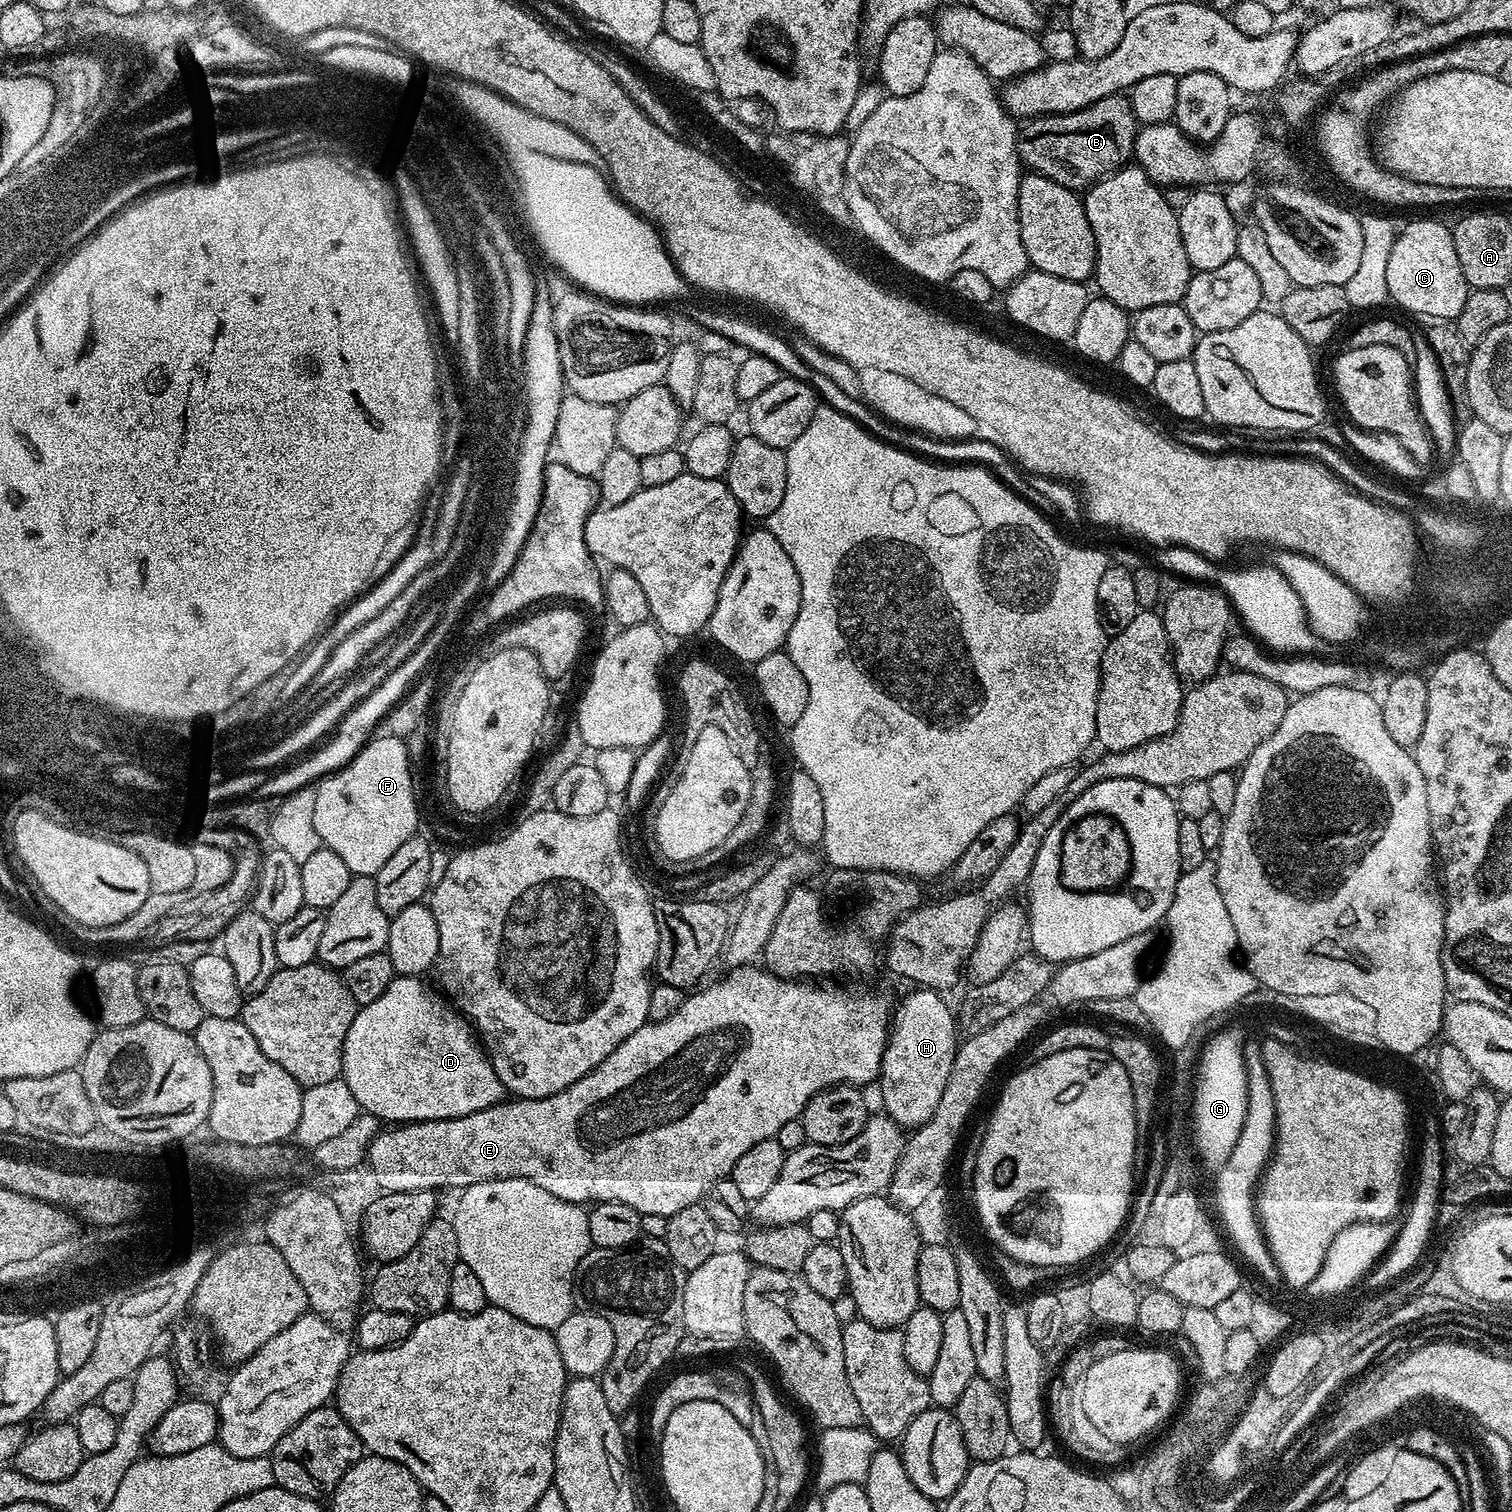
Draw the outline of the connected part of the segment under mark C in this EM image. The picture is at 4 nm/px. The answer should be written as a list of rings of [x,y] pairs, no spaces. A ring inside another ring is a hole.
[[[1412,220],[1408,225],[1399,229],[1396,241],[1394,242],[1394,250],[1390,250],[1390,263],[1386,265],[1386,286],[1388,287],[1388,295],[1391,303],[1401,304],[1408,312],[1417,312],[1420,316],[1435,320],[1455,321],[1458,314],[1462,314],[1462,306],[1466,306],[1466,298],[1469,294],[1468,283],[1462,274],[1462,266],[1458,266],[1458,253],[1454,251],[1454,238],[1452,237],[1451,227],[1446,223],[1439,224],[1436,220]]]

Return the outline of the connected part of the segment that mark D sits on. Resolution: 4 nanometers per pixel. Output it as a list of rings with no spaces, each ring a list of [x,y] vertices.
[[[397,976],[382,990],[379,998],[374,1002],[363,1005],[357,1011],[354,1022],[346,1034],[344,1043],[344,1070],[342,1079],[346,1086],[350,1086],[350,1094],[358,1101],[361,1109],[367,1115],[377,1116],[381,1122],[415,1122],[417,1120],[453,1120],[474,1114],[478,1110],[486,1110],[490,1106],[501,1103],[506,1093],[498,1074],[494,1074],[494,1066],[488,1061],[488,1053],[484,1051],[477,1033],[470,1027],[469,1021],[447,999],[435,996],[430,989],[424,985],[425,981],[419,976]]]

